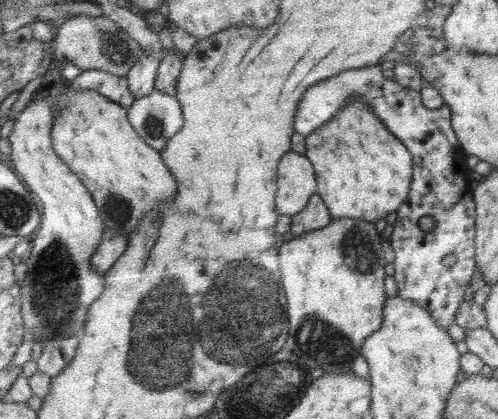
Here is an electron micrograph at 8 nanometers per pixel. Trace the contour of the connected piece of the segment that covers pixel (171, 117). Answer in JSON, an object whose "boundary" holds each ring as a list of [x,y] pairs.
{"boundary":[[[160,90],[133,101],[128,117],[137,134],[151,147],[162,151],[185,126],[180,99]]]}

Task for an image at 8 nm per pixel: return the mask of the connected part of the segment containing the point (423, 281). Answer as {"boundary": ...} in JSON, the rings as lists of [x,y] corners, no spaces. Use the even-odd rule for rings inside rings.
{"boundary":[[[378,64],[366,65],[345,70],[333,78],[325,78],[325,82],[309,86],[297,104],[293,130],[307,136],[323,126],[347,103],[361,101],[381,121],[385,130],[405,146],[412,159],[409,194],[395,211],[396,222],[392,225],[392,233],[386,243],[394,252],[392,263],[396,296],[416,302],[429,313],[437,326],[447,330],[454,323],[457,307],[463,301],[463,290],[468,287],[476,268],[470,170],[450,128],[449,109],[445,105],[433,110],[425,108],[418,91],[403,88],[392,78],[384,78],[381,71]],[[421,215],[429,215],[435,222],[429,232],[419,228]],[[450,252],[455,255],[455,264],[445,268],[441,261]]]}

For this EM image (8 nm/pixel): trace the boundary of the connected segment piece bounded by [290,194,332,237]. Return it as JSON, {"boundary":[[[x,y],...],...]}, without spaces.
{"boundary":[[[311,194],[311,198],[305,204],[305,208],[291,217],[290,232],[293,237],[296,237],[297,235],[323,228],[331,220],[331,215],[319,196]]]}

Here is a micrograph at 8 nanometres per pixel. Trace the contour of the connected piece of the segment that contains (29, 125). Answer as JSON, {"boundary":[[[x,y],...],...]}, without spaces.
{"boundary":[[[45,96],[29,100],[16,118],[12,133],[8,137],[13,146],[12,155],[9,156],[12,165],[29,185],[29,190],[41,198],[42,210],[45,212],[45,220],[32,237],[32,251],[29,259],[26,260],[27,277],[21,285],[25,326],[32,334],[33,339],[39,340],[41,346],[52,340],[83,337],[89,309],[103,295],[103,290],[107,290],[107,282],[104,279],[107,274],[97,273],[93,269],[92,260],[97,247],[104,240],[104,230],[107,224],[104,222],[100,208],[97,207],[96,200],[89,193],[88,187],[56,154],[56,148],[53,148],[54,105],[55,102],[50,102],[49,97]]]}

